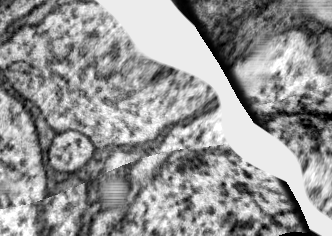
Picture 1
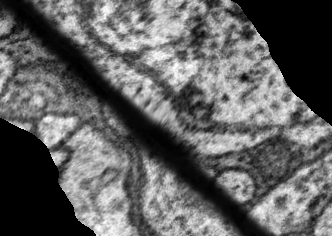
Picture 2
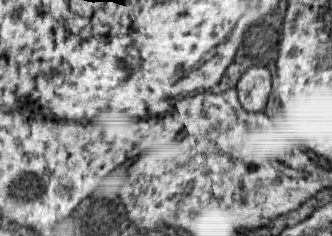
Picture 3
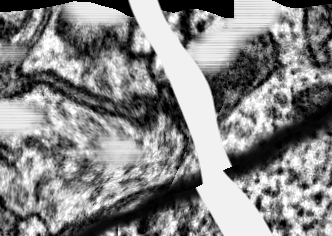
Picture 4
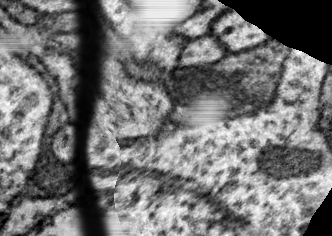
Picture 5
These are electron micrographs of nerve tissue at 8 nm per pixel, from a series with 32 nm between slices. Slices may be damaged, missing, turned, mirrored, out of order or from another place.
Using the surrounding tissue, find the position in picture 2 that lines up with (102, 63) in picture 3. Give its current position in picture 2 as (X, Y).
(180, 16)

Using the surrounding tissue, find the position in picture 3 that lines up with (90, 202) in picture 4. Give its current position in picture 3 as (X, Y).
(201, 111)

